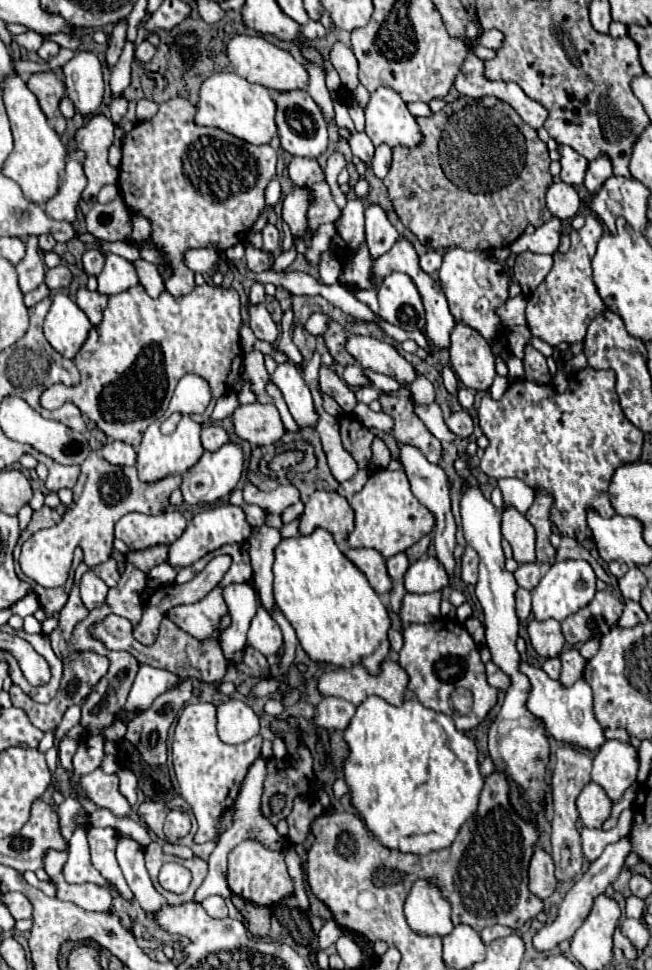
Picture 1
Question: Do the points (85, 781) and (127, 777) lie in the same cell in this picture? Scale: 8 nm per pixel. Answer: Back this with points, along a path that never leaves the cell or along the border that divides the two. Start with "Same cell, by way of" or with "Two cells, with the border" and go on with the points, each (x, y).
Two cells, with the border (116, 773), (119, 778), (117, 785), (120, 794), (128, 800), (132, 807)

